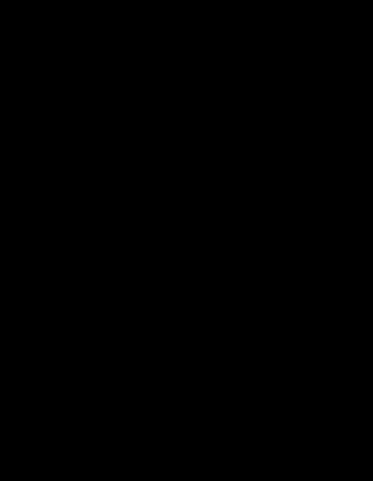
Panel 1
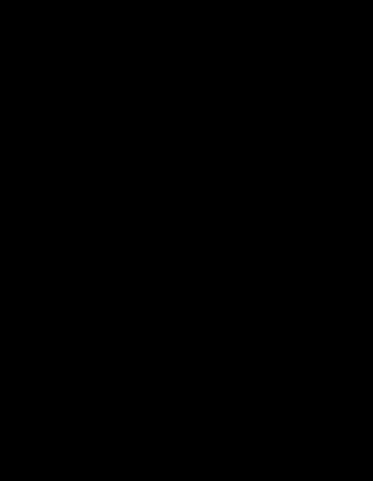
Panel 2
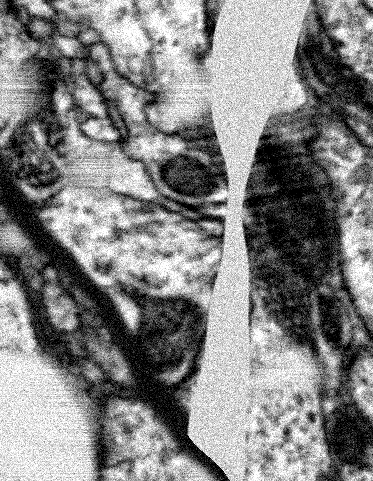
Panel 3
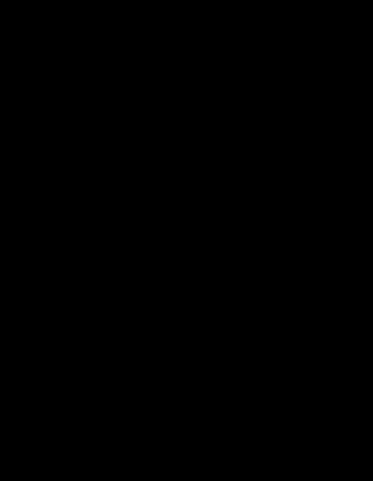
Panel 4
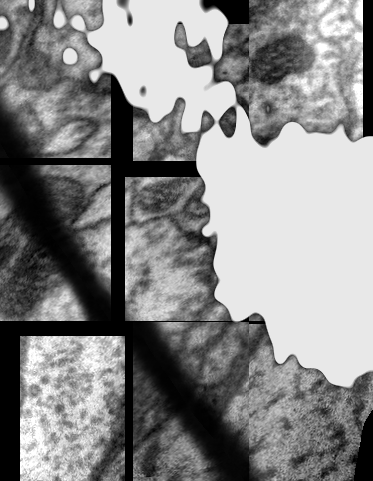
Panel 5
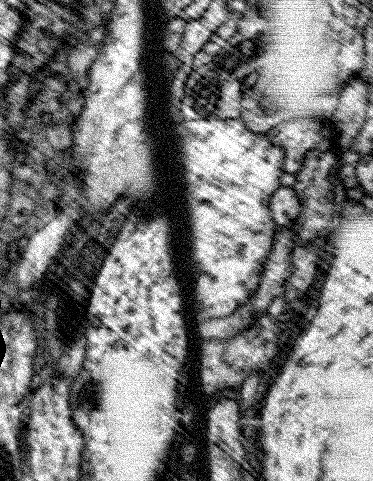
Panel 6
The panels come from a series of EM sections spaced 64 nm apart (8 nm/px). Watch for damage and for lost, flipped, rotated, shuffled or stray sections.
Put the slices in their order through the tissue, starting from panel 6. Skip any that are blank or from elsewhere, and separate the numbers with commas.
6, 3, 5

